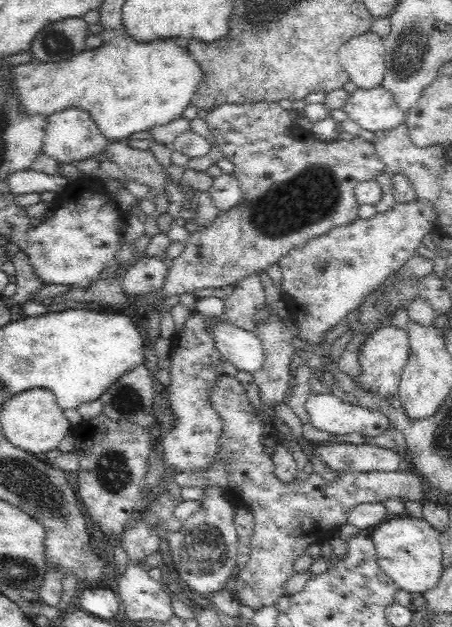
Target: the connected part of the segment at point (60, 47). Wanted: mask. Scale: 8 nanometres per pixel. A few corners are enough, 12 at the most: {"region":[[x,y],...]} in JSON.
{"region":[[53,21],[31,41],[41,63],[85,50],[88,23]]}

